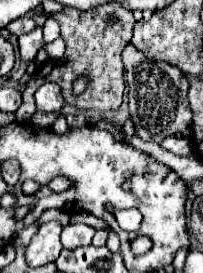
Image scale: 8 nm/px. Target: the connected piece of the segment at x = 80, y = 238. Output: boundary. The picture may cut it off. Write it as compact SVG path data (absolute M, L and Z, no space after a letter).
M68 224L64 230L62 230L62 246L66 250L74 250L74 248L80 248L80 246L88 246L92 242L92 236L94 236L94 228L86 226L86 224Z

